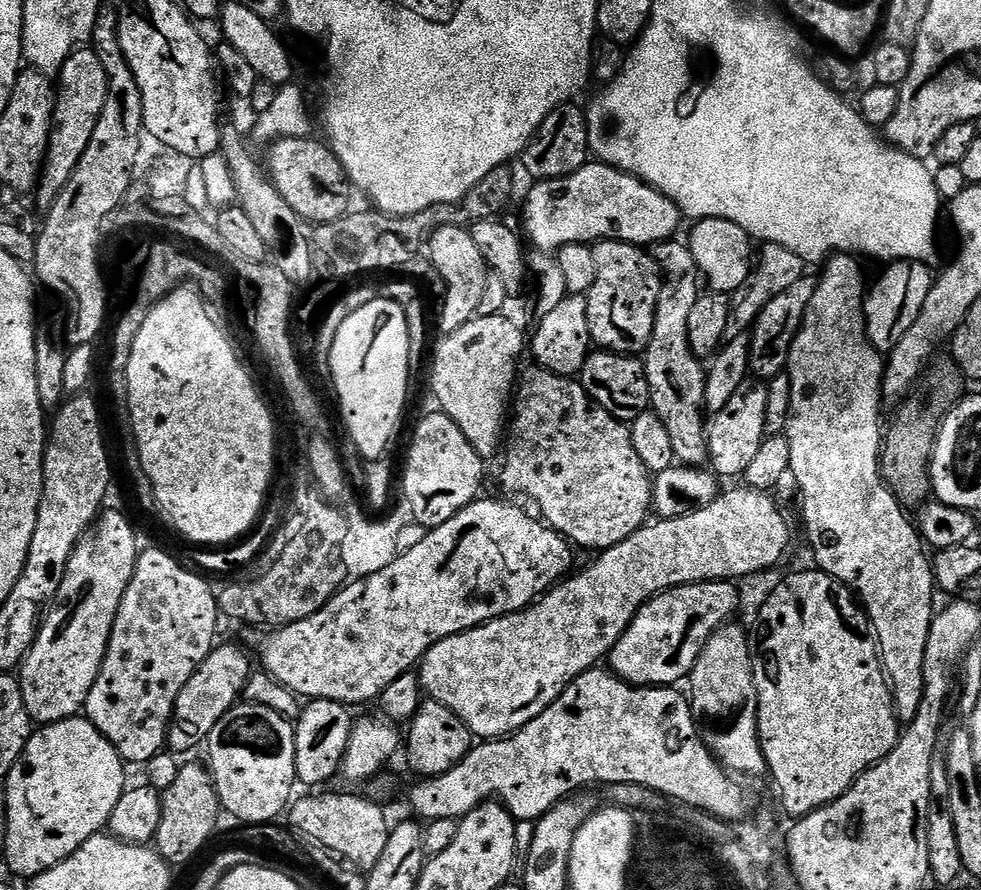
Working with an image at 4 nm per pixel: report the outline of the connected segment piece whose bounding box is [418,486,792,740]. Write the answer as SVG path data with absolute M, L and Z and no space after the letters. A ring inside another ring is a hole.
M747 486L739 487L732 488L729 492L728 489L721 491L720 495L714 498L708 506L695 508L684 516L669 520L657 519L655 522L645 524L634 534L630 534L630 538L618 542L618 546L603 549L597 555L600 557L589 568L582 569L580 573L577 571L571 578L555 585L551 590L545 592L539 600L529 604L520 612L511 612L509 616L500 616L497 620L487 620L486 623L479 624L468 632L460 632L456 636L438 642L424 655L423 660L418 665L421 689L431 699L437 700L439 704L446 706L454 714L458 714L458 718L462 718L464 725L472 731L473 737L494 740L517 732L522 726L526 726L526 722L538 718L538 714L542 714L542 710L546 710L546 706L553 704L563 694L564 689L571 684L574 677L585 672L588 668L597 667L611 652L612 647L618 642L618 638L622 638L622 634L628 629L632 619L636 617L638 609L652 597L657 596L659 592L667 592L669 588L679 588L681 584L701 584L707 580L736 582L739 581L739 576L752 576L755 572L764 572L767 568L774 567L787 554L788 547L792 544L792 528L788 525L787 518L780 513L780 508L776 505L774 498L775 495L759 492Z

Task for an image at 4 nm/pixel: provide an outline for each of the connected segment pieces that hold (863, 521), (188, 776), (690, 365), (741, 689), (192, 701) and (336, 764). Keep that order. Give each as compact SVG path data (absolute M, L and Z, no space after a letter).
M837 254L823 265L824 273L804 308L804 321L800 329L795 330L792 337L791 348L788 351L786 375L789 378L789 406L788 426L786 439L788 441L788 471L791 479L796 479L796 488L800 491L800 508L804 511L804 528L808 531L808 544L816 555L815 567L827 576L833 576L837 582L851 590L862 605L869 625L874 633L877 647L880 650L881 664L884 673L889 679L889 687L892 689L893 704L896 707L897 719L901 723L909 724L918 712L918 706L922 702L922 661L925 658L926 640L929 637L929 628L932 625L932 617L935 615L934 602L934 577L932 574L932 560L926 551L926 545L918 531L917 525L908 521L909 513L896 501L896 496L884 485L880 477L880 445L882 443L882 420L880 424L880 400L882 401L882 385L884 382L884 365L881 353L873 348L865 333L858 323L858 316L852 313L852 303L856 300L856 291L860 288L860 268L855 264L857 261L848 254Z
M203 763L184 764L176 768L177 777L160 798L160 821L156 827L154 847L169 865L188 864L208 844L222 817L220 799L212 774Z
M656 334L648 341L647 347L642 353L642 365L644 367L644 381L648 384L650 410L662 422L662 426L666 428L666 434L670 434L673 457L681 465L703 465L708 458L708 438L706 435L706 409L704 407L706 368L701 357L693 354L692 345L688 343L687 339L663 338Z
M725 622L702 646L702 654L692 667L690 703L692 719L696 721L704 744L729 773L744 776L764 776L768 763L762 754L756 713L756 687L752 673L753 645L750 636L736 622Z
M221 643L213 648L212 653L194 670L190 682L182 686L176 705L172 711L172 720L168 724L166 744L173 753L188 752L207 741L210 730L218 726L218 718L226 714L243 697L248 676L254 671L254 664L240 648L232 644Z
M308 700L301 707L300 719L295 721L296 745L296 778L303 784L324 784L332 775L340 772L340 763L348 749L350 734L354 723L349 709L333 700Z

